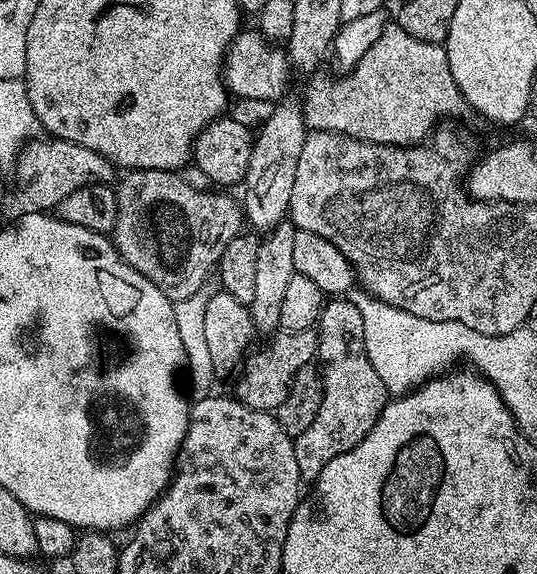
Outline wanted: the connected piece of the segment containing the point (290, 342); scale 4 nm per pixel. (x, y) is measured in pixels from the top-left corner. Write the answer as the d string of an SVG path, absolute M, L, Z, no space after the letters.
M314 328L299 332L279 331L267 340L270 341L263 348L255 347L243 359L237 373L239 376L236 399L257 412L273 413L284 402L284 398L288 398L288 390L296 374L317 357L318 333Z

